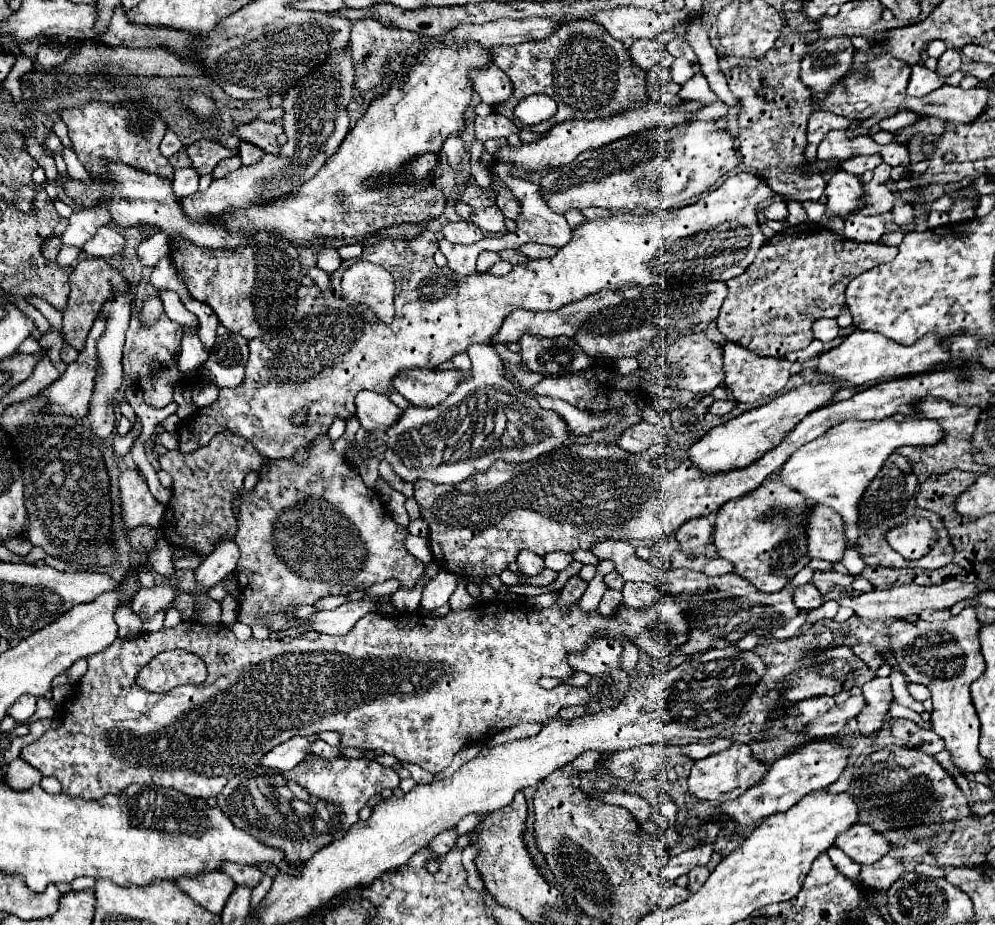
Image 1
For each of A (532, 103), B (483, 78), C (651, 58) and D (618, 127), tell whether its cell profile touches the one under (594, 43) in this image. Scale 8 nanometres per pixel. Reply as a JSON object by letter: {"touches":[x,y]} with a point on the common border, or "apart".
{"A":{"touches":[539,122]},"B":{"touches":[509,81]},"C":{"touches":[635,61]},"D":{"touches":[596,118]}}

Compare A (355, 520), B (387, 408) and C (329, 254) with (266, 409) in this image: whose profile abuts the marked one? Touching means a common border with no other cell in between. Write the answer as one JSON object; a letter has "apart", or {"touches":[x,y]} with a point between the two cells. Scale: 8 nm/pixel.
{"A":{"touches":[279,458]},"B":{"touches":[363,390]},"C":{"touches":[337,268]}}

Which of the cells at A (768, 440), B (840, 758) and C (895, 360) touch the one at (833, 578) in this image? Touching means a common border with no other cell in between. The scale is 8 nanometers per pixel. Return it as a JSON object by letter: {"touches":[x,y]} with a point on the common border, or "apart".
{"A":"apart","B":"apart","C":"apart"}

